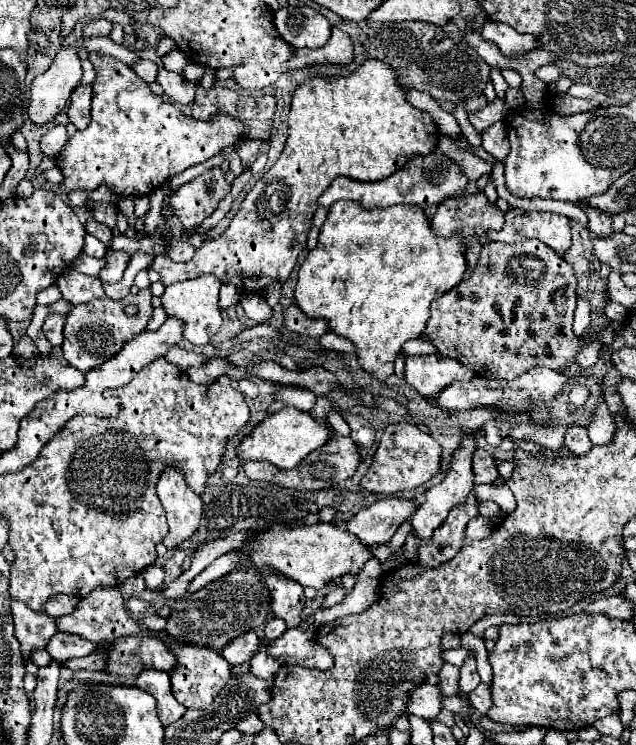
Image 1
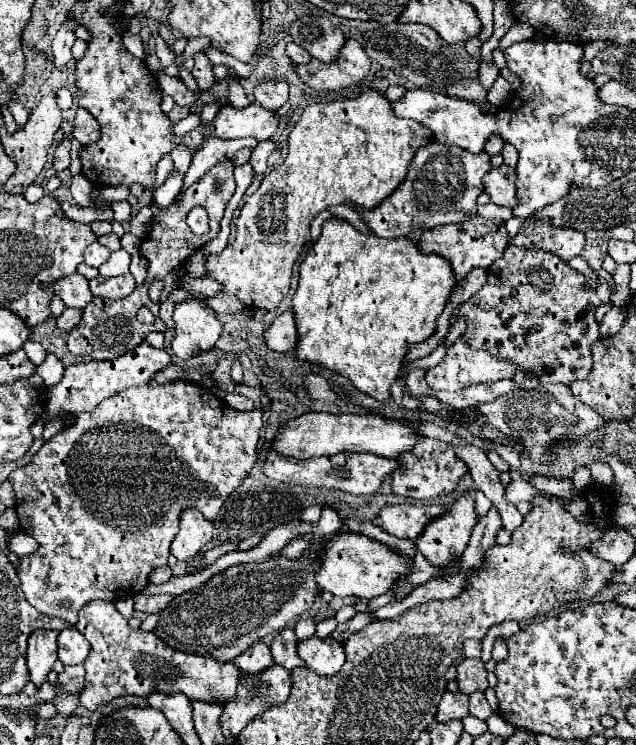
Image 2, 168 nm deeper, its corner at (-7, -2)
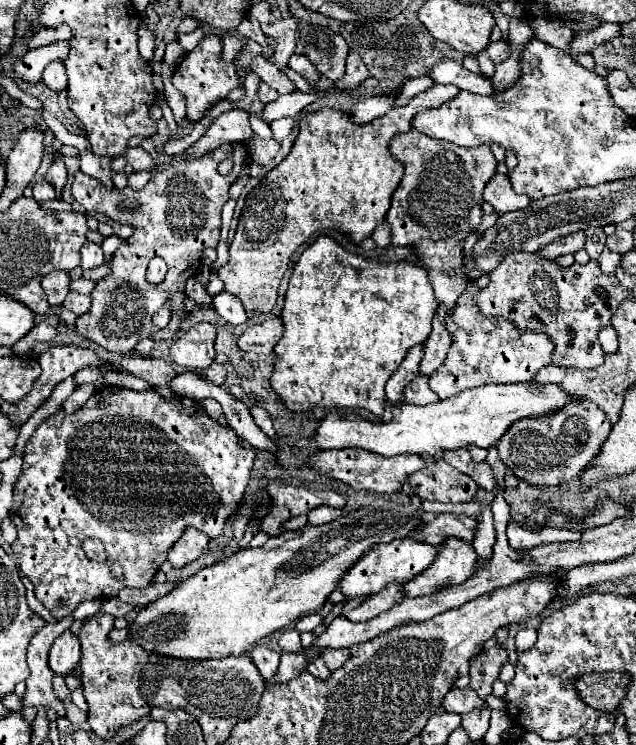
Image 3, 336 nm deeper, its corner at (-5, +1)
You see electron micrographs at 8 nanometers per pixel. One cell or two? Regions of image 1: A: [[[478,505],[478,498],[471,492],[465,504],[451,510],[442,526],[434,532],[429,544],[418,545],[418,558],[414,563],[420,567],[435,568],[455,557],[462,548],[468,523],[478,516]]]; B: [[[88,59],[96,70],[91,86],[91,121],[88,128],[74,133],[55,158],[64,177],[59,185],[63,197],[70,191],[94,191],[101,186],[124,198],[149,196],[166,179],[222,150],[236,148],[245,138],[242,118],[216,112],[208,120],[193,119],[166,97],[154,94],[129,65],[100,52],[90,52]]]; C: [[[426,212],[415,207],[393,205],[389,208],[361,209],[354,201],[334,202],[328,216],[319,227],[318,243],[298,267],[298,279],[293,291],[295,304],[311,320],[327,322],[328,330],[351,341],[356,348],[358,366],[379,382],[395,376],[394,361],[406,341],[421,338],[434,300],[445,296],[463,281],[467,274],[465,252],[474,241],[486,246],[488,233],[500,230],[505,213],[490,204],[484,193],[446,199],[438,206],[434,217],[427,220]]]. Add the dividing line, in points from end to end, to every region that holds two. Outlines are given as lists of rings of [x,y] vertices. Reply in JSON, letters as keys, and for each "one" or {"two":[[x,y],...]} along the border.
{"A":"one","B":"one","C":{"two":[[429,221],[430,230],[435,235],[443,238],[459,235],[462,238],[464,252]]}}

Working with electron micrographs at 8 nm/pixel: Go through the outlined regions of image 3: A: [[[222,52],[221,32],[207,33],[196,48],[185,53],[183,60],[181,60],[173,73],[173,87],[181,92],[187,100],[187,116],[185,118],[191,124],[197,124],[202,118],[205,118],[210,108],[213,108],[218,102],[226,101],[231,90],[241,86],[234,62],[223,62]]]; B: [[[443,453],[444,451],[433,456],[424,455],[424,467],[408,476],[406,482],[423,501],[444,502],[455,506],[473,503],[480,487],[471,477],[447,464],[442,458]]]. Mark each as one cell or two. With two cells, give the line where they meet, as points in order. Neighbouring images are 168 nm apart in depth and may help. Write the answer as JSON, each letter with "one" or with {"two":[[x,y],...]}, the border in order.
{"A":"one","B":"one"}

